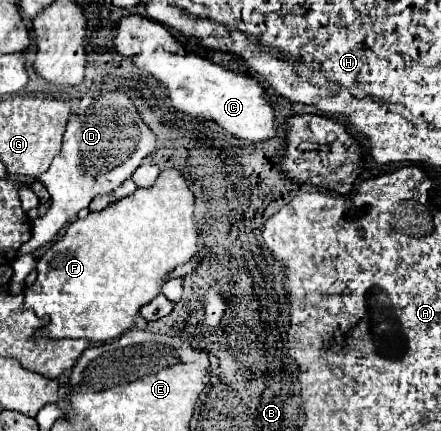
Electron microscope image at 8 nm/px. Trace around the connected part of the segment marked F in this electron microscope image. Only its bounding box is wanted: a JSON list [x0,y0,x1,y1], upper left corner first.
[24,170,194,346]

